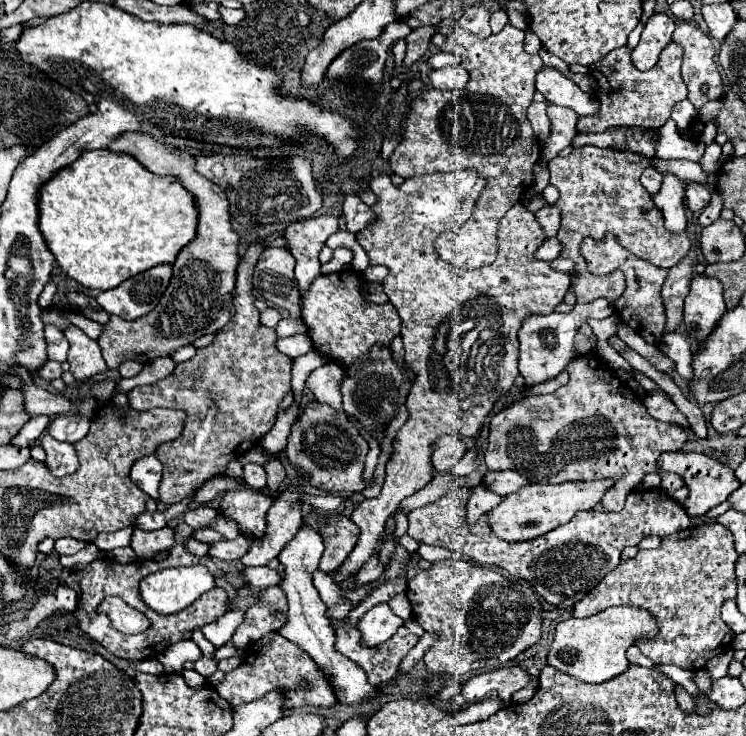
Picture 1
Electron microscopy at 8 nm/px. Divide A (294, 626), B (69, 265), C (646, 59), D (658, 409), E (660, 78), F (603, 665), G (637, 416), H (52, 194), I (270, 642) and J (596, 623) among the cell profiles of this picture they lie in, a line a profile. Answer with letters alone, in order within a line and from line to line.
A
B H
C
D
E
F J
G
I

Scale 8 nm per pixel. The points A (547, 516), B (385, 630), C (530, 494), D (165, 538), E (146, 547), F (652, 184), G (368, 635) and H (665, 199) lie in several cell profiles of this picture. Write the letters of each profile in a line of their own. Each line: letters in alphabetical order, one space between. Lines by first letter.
A C
B G
D E
F
H

